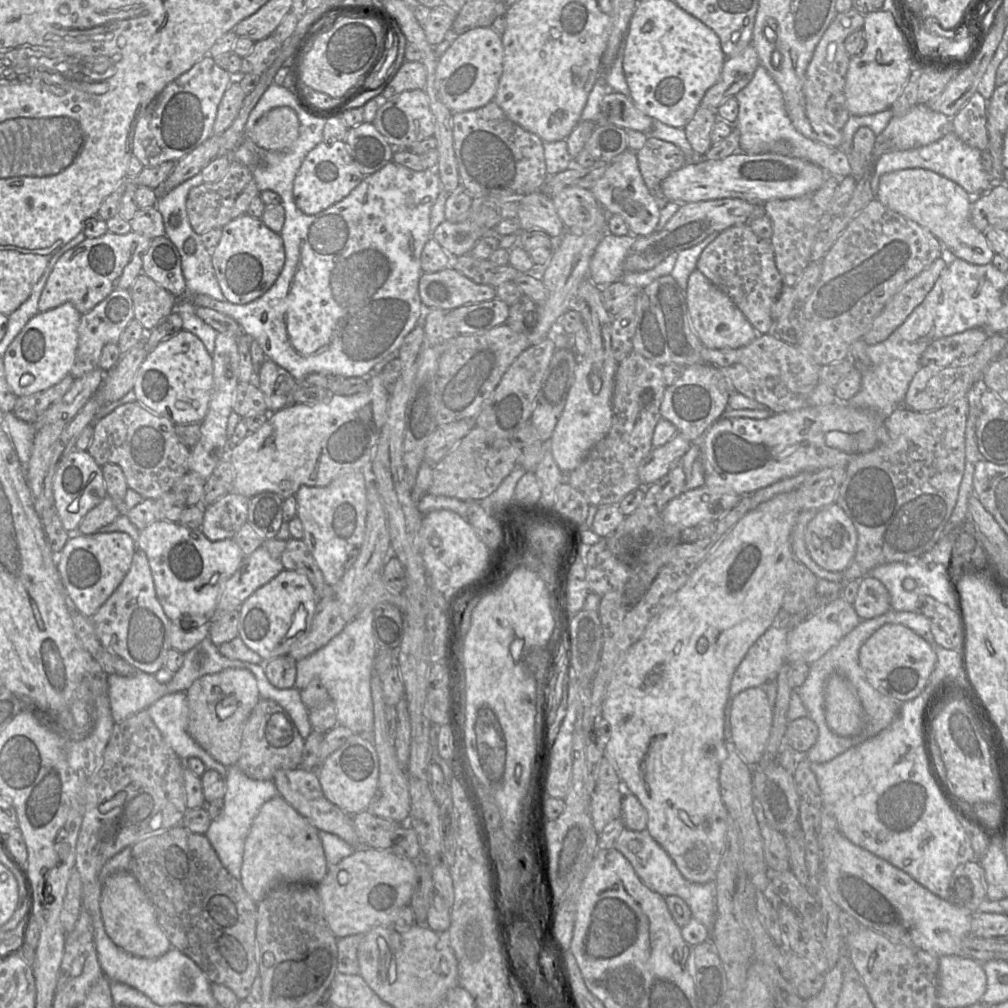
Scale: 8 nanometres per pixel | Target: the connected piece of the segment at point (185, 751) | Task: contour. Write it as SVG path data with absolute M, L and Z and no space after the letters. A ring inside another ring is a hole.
M186 692L164 695L146 710L164 741L182 760L199 758L207 769L216 770L226 779L228 768L209 755L188 732Z

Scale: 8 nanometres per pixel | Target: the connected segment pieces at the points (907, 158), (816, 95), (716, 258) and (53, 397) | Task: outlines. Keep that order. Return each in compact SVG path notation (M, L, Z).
M950 132L931 144L909 150L892 150L875 157L870 164L870 186L876 195L879 179L882 175L903 169L922 168L955 182L972 197L980 197L995 184L992 183L992 177L984 169L981 159L980 150L966 145L954 132Z
M853 8L843 13L837 13L816 45L806 69L804 83L804 95L807 101L816 108L824 110L831 96L843 94L851 57L845 49L844 41L851 33L862 29L863 24L864 15Z
M749 223L731 226L720 232L702 251L697 269L732 299L758 335L772 332L775 321L771 308L785 285L776 268L770 241L756 236Z
M67 375L53 387L29 396L18 397L13 413L22 421L34 423L52 404L58 401L71 387L75 378Z

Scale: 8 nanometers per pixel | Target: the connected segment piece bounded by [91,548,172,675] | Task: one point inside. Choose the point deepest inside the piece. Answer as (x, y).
(132, 624)

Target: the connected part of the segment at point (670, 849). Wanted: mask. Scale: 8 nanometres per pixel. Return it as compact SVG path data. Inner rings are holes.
M795 490L781 493L759 504L742 517L725 535L720 544L693 571L687 582L667 601L667 607L648 624L642 637L624 656L606 690L602 716L609 723L611 733L604 749L604 757L616 769L626 792L634 794L648 813L647 831L667 852L685 879L693 883L715 881L719 861L725 847L728 812L722 801L719 785L720 765L725 758L724 712L729 697L732 676L749 648L772 626L782 611L782 601L793 574L794 556L791 533L801 510L797 506Z

